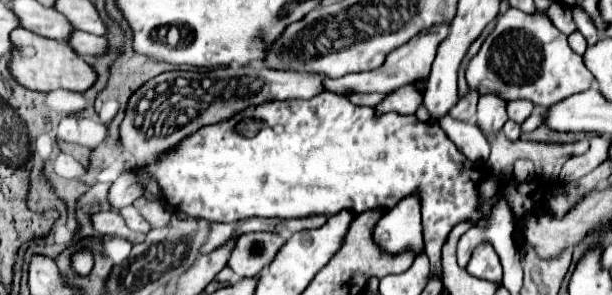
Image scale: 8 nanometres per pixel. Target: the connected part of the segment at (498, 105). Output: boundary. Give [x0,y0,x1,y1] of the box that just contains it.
[477,93,507,133]

